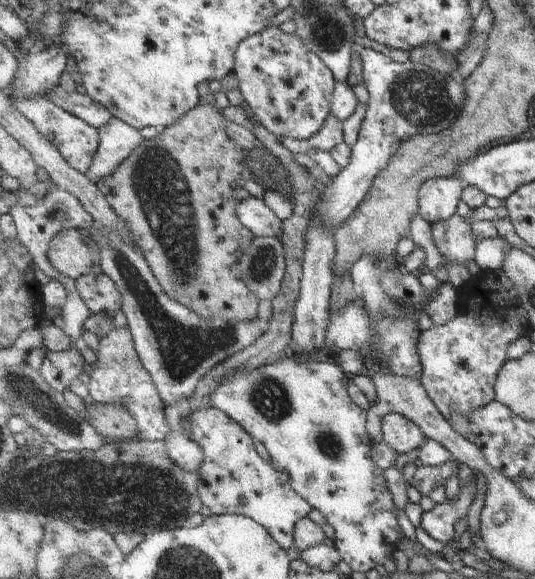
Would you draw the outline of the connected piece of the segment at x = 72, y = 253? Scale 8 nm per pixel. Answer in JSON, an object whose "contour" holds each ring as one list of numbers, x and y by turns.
{"contour":[[80,229,63,230,51,240,51,248,47,254,50,264,73,280,87,276,93,268,88,241,88,236]]}

